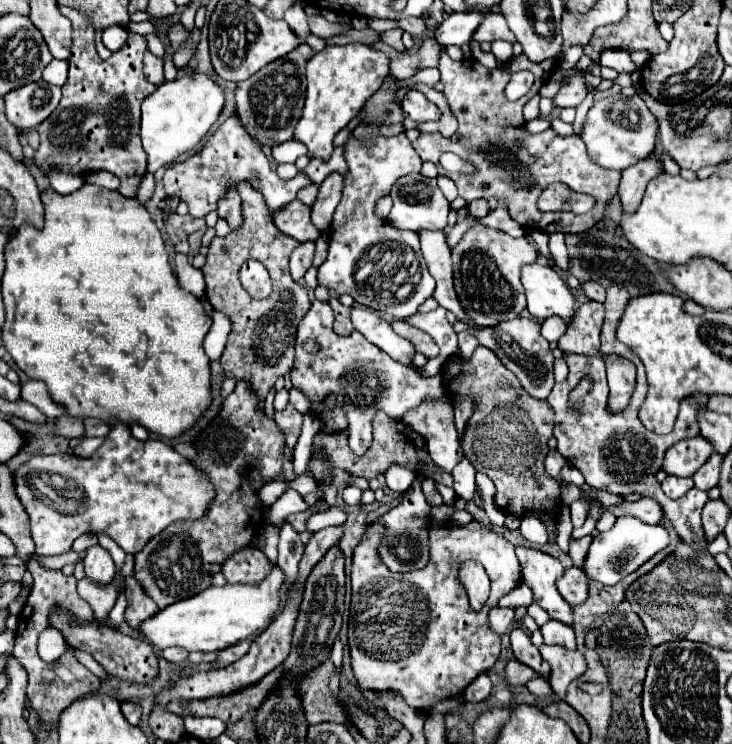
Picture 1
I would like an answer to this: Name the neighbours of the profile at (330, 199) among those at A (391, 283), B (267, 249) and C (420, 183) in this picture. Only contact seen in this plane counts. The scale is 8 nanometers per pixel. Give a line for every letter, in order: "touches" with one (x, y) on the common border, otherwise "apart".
A: touches (337, 204)
B: apart
C: apart

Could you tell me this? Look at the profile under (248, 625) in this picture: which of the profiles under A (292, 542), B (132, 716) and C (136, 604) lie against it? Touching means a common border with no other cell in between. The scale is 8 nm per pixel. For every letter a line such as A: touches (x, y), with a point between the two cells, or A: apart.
A: touches (282, 572)
B: apart
C: touches (143, 622)

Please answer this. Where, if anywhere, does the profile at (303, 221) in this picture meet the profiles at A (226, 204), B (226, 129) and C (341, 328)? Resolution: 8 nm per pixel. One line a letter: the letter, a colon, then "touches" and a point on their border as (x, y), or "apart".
A: apart
B: touches (284, 206)
C: apart

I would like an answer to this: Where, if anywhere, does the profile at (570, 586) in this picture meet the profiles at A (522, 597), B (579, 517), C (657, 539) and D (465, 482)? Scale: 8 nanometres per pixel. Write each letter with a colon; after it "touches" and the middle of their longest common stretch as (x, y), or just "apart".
A: apart
B: apart
C: touches (585, 573)
D: apart

